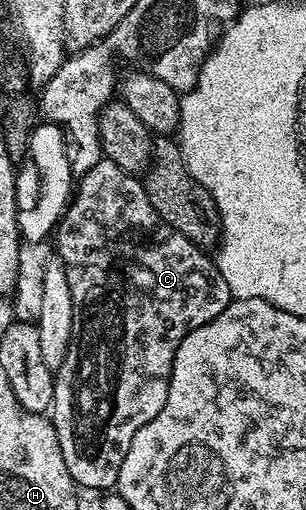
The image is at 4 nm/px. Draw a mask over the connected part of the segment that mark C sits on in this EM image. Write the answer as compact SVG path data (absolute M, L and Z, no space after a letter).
M102 160L96 162L90 170L85 174L80 175L79 181L75 186L75 193L72 195L72 199L65 209L65 213L62 215L59 225L55 230L55 239L57 238L57 248L55 244L55 254L59 259L62 266L65 268L65 275L67 276L67 284L71 288L71 300L73 301L73 312L75 315L75 354L81 357L81 387L77 390L77 423L73 426L73 443L64 447L65 463L67 464L67 472L72 476L74 483L78 487L86 486L89 490L101 490L100 492L109 492L116 487L117 477L119 476L119 468L123 464L123 460L127 456L127 448L131 448L131 440L135 440L135 432L139 432L139 428L143 428L151 420L155 420L155 416L159 416L159 412L163 408L163 404L167 404L167 392L169 391L169 381L173 375L173 361L175 360L175 352L179 348L179 344L189 335L189 333L195 328L199 328L203 324L207 324L211 320L215 320L219 316L219 312L223 312L229 307L231 301L231 295L227 288L227 280L223 280L221 270L217 267L216 261L212 257L209 258L204 249L195 245L187 236L183 236L178 230L173 228L171 224L165 223L159 216L159 212L152 207L151 200L148 199L148 194L145 191L142 179L140 177L129 174L124 171L119 164L110 160Z

